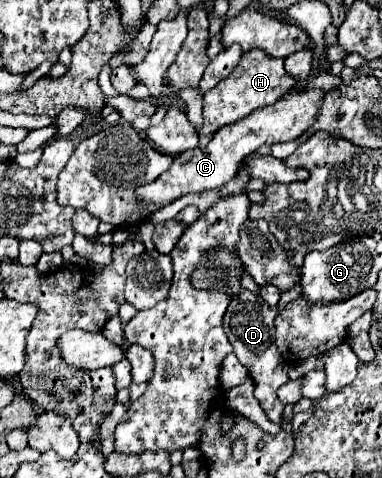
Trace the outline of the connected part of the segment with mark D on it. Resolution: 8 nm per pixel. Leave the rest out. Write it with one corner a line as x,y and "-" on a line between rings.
244,291
238,297
230,299
228,311
224,315
224,333
234,347
234,355
240,359
240,363
248,369
256,383
256,399
260,401
262,409
266,411
268,419
272,423
282,423
282,411
284,405
278,401
276,391
280,385
288,381
288,365
280,363
280,353
274,343
274,317
278,313
278,307
268,307
258,295

